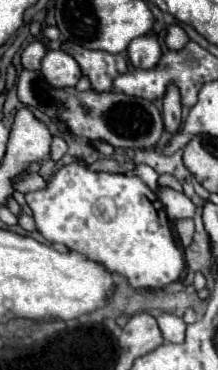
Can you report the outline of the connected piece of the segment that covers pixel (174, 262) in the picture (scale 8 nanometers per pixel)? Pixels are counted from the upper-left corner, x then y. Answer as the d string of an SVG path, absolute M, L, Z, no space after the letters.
M82 165L62 167L48 189L26 195L40 235L48 243L62 243L68 251L82 253L106 271L120 275L130 287L166 287L184 273L184 257L174 243L170 221L156 193L136 175L94 173Z

